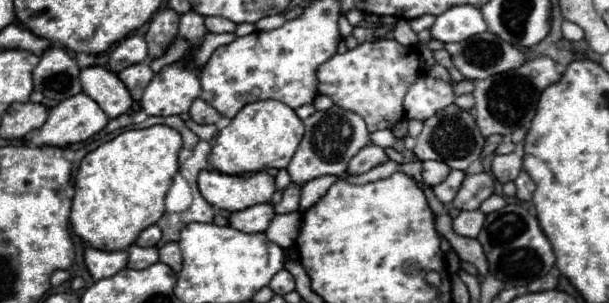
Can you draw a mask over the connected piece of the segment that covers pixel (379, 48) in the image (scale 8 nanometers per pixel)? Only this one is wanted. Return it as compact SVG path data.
M379 38L373 42L363 42L357 48L335 54L331 60L319 66L319 94L329 96L339 108L359 114L369 132L395 128L397 122L405 118L403 98L409 86L421 76L419 50L401 46L393 38Z

